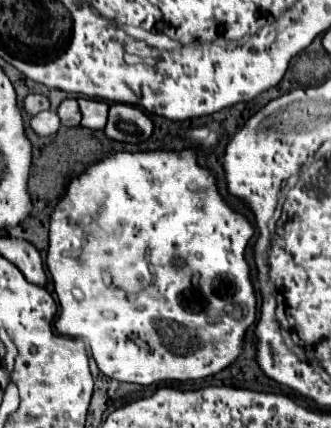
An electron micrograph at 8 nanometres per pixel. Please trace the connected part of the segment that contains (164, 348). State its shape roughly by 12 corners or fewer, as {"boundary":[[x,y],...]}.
{"boundary":[[194,151],[116,153],[50,221],[104,375],[222,371],[254,229]]}

